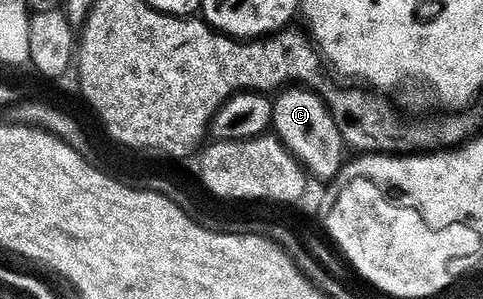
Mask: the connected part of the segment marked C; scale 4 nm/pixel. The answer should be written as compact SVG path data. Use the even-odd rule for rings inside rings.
M291 85L273 100L274 122L273 134L299 163L306 168L311 176L318 179L337 180L348 159L348 148L342 140L338 122L330 112L330 104L325 98L318 96L317 90L305 85Z

